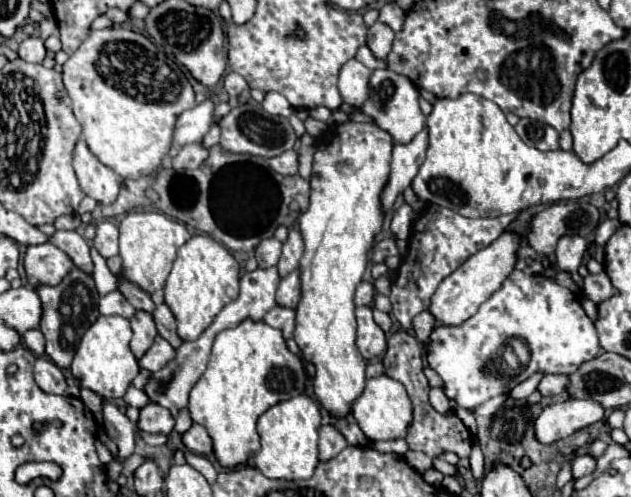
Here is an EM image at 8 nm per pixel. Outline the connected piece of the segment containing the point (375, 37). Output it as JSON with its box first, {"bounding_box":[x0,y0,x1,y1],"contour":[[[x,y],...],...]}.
{"bounding_box":[367,22,395,60],"contour":[[[375,22],[367,32],[367,46],[371,48],[371,52],[377,60],[385,60],[391,50],[393,38],[395,38],[395,32],[389,26]]]}

